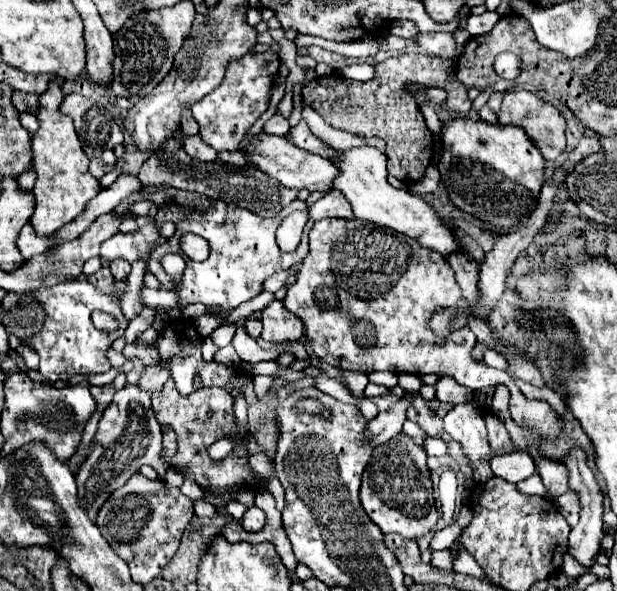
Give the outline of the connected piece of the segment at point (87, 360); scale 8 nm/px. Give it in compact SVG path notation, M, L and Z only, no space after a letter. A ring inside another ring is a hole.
M67 281L57 283L55 287L39 287L35 291L21 293L19 297L33 299L43 305L43 311L47 315L41 331L37 335L31 335L29 339L21 341L21 345L31 347L39 357L39 367L37 371L43 375L45 381L53 383L57 379L71 379L75 375L85 375L85 373L105 373L109 369L109 361L105 357L107 347L123 335L127 329L127 319L121 315L121 297L125 293L127 281L116 281L115 292L117 298L112 299L99 289L86 281ZM94 310L100 310L113 315L119 323L119 329L115 333L103 333L93 327L91 314Z

